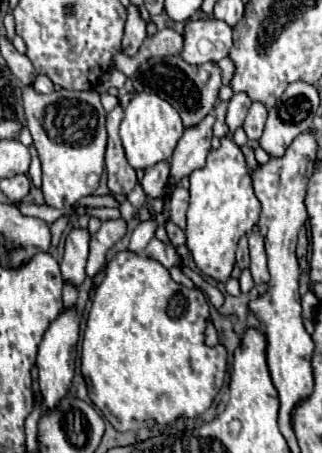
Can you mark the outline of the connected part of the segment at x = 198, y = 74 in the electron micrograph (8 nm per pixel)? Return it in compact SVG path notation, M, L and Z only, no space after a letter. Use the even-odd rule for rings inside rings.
M167 55L167 57L153 57L145 61L137 73L131 77L135 91L147 91L155 93L161 99L169 101L181 115L183 125L191 127L197 125L217 103L217 93L221 87L221 71L215 63L205 63L205 65L189 65L177 55Z

